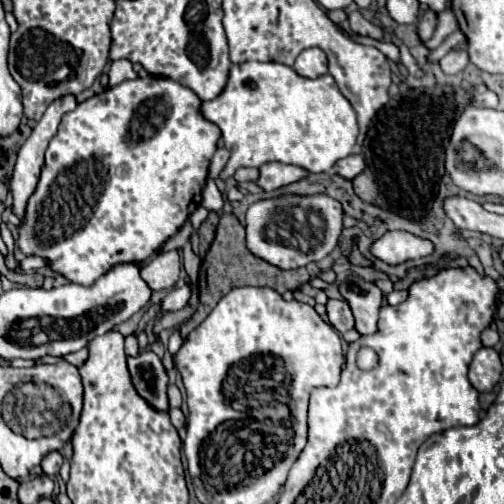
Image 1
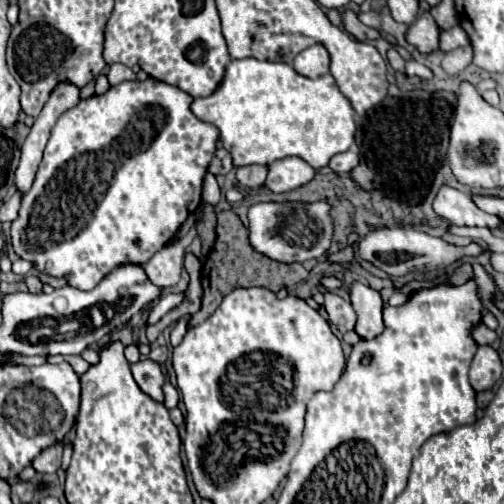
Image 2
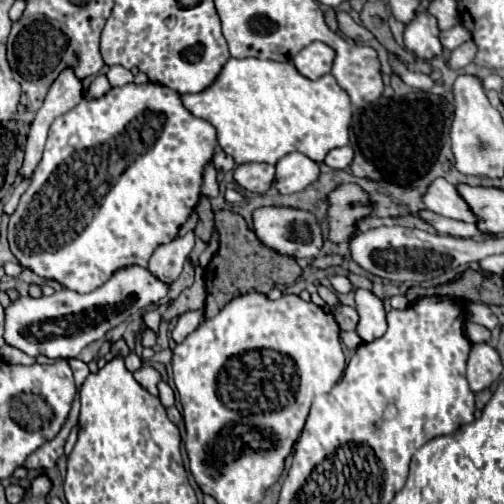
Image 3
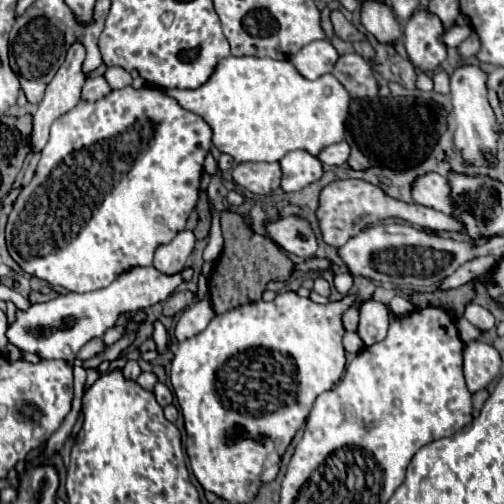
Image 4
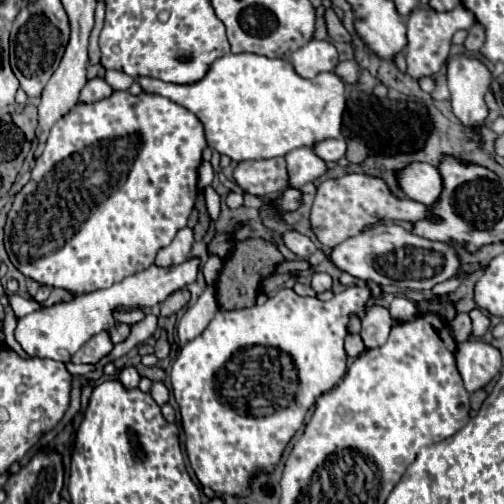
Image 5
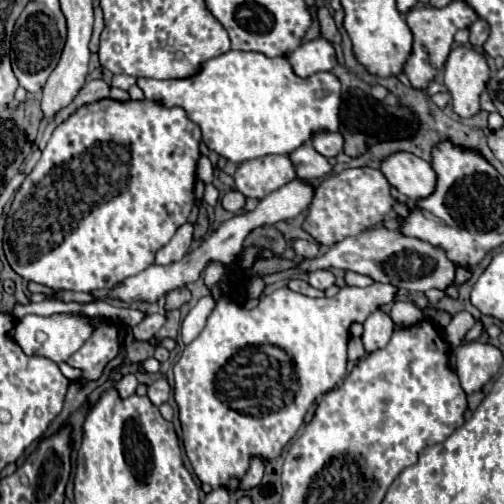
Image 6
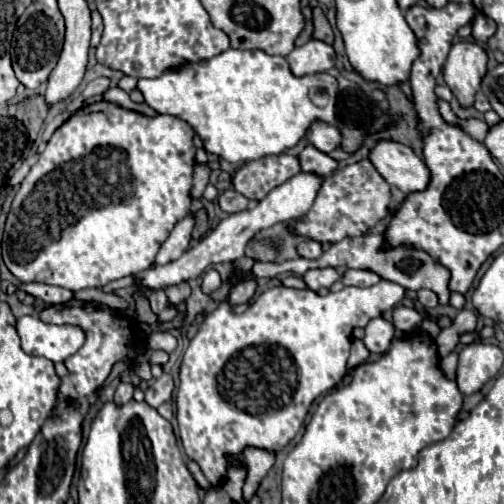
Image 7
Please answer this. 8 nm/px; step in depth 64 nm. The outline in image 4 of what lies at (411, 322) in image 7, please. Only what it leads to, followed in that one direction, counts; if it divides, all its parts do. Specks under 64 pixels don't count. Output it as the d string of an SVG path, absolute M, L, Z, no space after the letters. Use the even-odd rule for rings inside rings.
M394 296L388 306L390 306L390 312L396 314L396 316L406 316L406 314L410 314L414 310L412 302L408 298L402 298L402 296Z

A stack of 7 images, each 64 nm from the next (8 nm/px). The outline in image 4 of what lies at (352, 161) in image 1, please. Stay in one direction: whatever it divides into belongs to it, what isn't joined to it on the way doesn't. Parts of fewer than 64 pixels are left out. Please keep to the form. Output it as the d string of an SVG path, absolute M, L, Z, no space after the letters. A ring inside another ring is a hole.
M338 142L338 144L330 144L330 146L322 148L322 152L318 154L318 160L322 164L342 166L348 160L348 154L350 154L350 146L346 142Z

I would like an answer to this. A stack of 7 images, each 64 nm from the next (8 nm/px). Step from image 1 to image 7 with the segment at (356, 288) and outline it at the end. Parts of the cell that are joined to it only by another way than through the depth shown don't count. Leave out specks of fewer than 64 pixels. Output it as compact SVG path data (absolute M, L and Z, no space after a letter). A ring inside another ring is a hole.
M384 318L370 320L364 336L364 344L372 354L384 354L394 340L394 326Z

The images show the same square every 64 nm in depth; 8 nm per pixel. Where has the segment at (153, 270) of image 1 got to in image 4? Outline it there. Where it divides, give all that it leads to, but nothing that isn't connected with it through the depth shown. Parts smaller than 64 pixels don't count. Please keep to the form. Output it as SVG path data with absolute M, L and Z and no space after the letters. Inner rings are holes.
M182 230L176 234L176 238L166 244L166 246L160 246L156 250L156 256L154 256L154 266L164 272L164 274L172 274L172 272L178 272L180 268L184 268L190 252L194 250L196 238L190 230Z

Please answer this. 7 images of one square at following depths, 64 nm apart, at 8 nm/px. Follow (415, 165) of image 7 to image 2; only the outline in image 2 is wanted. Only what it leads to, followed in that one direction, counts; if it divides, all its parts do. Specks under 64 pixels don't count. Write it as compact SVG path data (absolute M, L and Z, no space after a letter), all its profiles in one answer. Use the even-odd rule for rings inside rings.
M440 186L432 208L438 216L446 218L452 224L464 226L486 226L486 228L502 228L502 222L496 216L490 216L476 208L476 204L456 188Z

